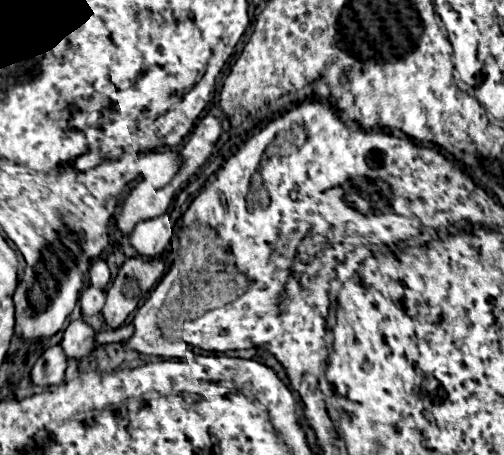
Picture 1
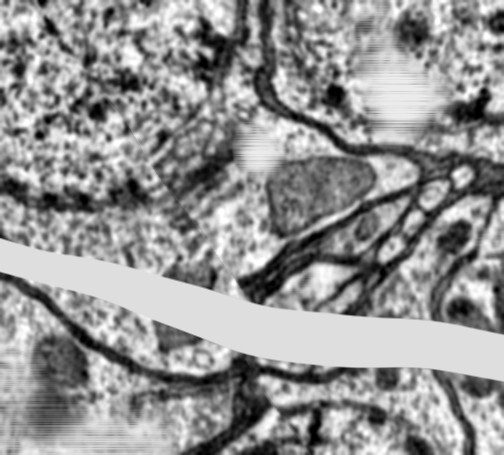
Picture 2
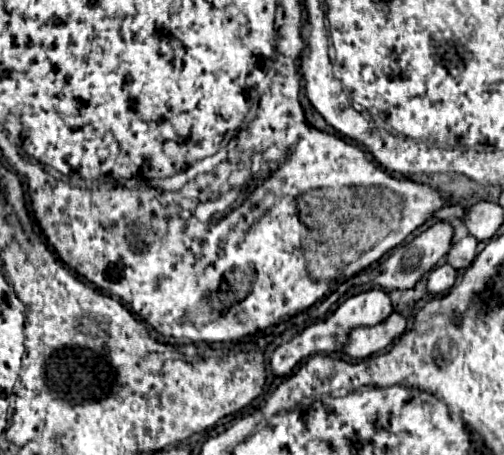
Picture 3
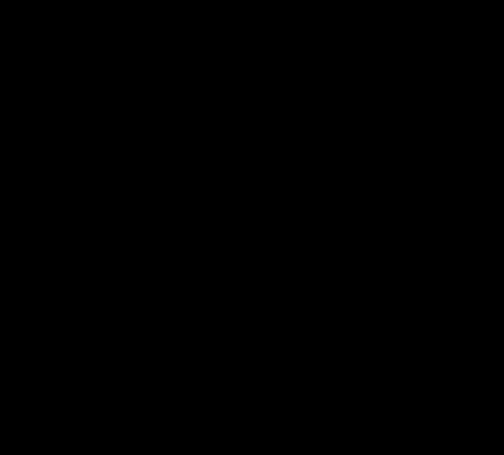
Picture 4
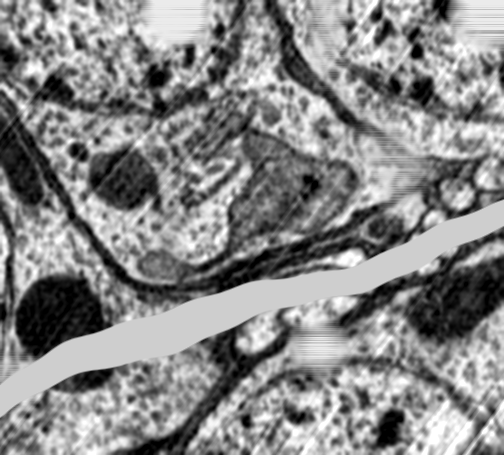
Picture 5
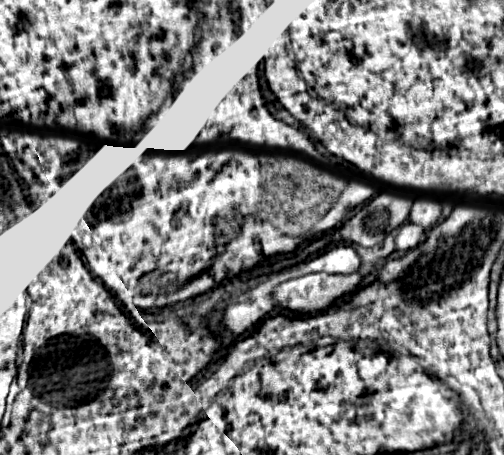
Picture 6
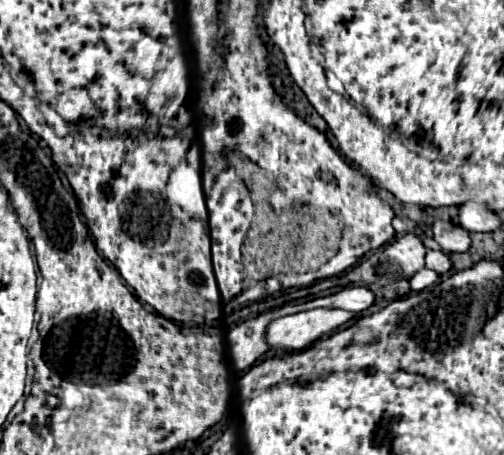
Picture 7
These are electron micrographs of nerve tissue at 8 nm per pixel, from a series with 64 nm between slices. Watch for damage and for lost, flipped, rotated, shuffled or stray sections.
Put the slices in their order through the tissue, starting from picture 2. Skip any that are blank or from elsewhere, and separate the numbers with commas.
2, 3, 1, 6, 5, 7

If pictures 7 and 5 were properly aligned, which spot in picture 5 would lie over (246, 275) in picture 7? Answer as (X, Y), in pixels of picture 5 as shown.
(235, 236)

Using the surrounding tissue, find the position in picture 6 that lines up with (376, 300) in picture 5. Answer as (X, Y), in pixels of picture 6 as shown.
(354, 279)

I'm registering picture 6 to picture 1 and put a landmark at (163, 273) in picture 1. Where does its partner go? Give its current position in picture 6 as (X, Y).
(340, 225)

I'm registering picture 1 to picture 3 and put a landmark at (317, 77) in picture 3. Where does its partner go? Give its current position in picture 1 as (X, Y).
(270, 392)

